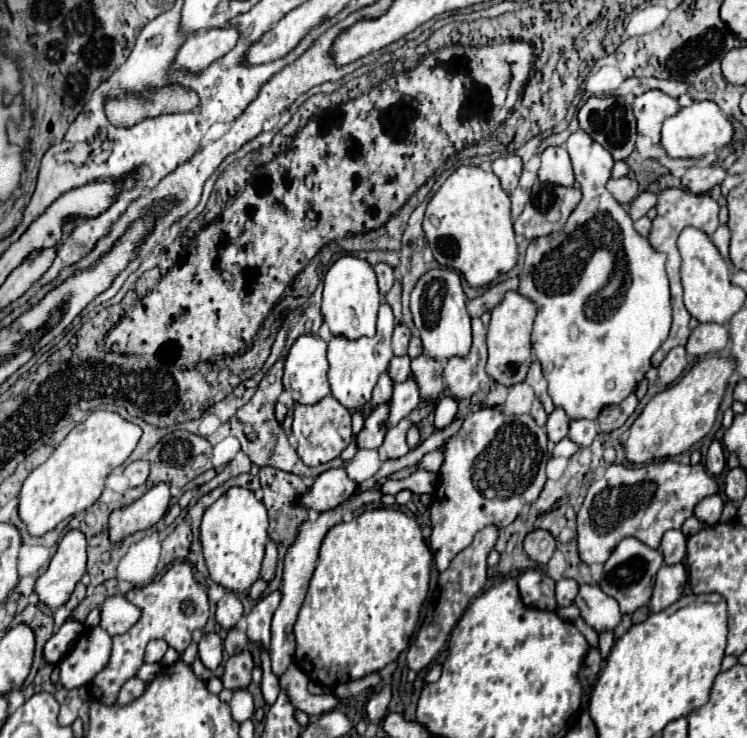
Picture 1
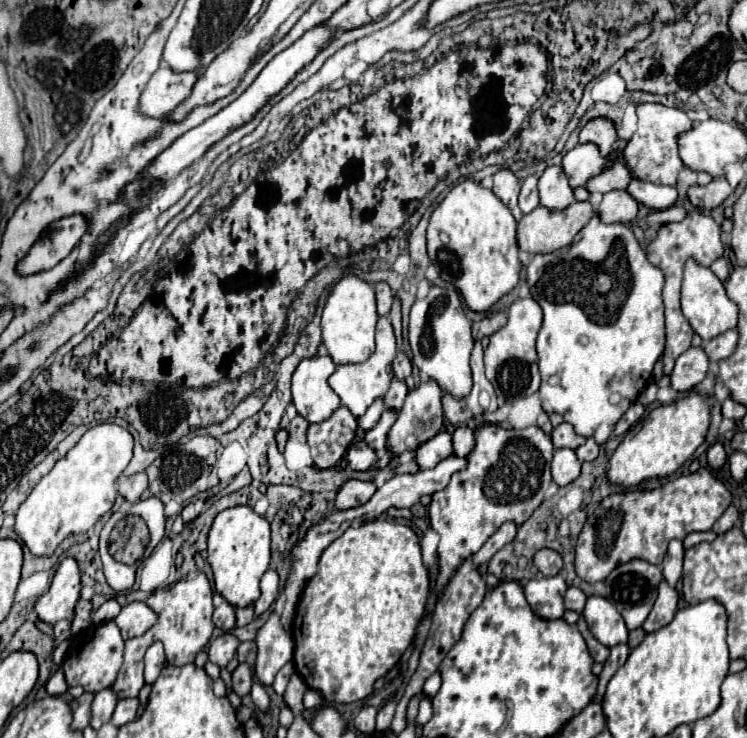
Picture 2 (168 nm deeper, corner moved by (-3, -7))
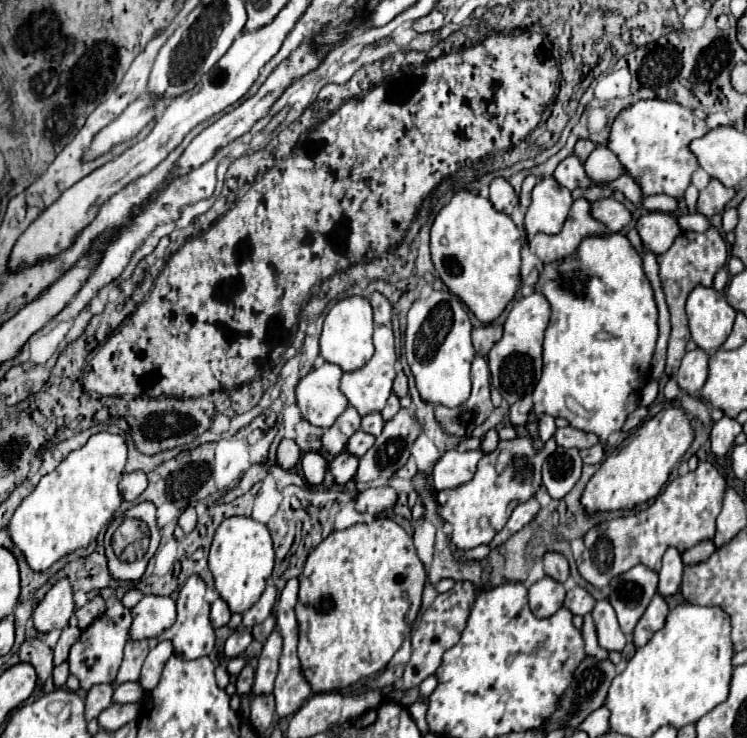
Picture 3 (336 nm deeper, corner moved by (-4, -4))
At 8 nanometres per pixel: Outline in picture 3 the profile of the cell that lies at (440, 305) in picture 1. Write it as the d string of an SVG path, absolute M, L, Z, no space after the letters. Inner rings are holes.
M432 291L428 299L414 301L406 323L406 361L424 401L458 407L470 397L470 363L474 359L470 333L472 323L454 293Z

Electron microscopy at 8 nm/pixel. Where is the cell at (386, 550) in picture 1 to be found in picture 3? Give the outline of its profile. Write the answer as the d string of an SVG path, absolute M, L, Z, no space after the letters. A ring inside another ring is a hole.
M374 519L372 523L362 523L362 525L352 525L348 529L342 531L332 531L310 555L308 561L304 565L300 579L300 595L298 595L298 605L296 605L296 619L298 619L298 657L300 657L300 665L302 665L302 673L306 677L306 681L310 683L314 693L332 693L332 691L342 691L344 687L350 687L378 671L382 671L390 659L394 657L394 653L400 649L400 645L404 643L404 639L410 635L412 623L420 611L422 605L422 591L424 591L424 583L426 583L426 569L422 565L422 561L416 555L416 547L412 543L412 537L392 519Z

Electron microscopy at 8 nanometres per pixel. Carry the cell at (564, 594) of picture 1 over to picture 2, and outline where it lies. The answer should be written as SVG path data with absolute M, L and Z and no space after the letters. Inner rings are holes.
M575 586L567 588L567 594L565 594L565 608L567 610L575 610L577 614L581 614L585 608L585 600L587 600L587 596L583 594L583 590L579 590Z

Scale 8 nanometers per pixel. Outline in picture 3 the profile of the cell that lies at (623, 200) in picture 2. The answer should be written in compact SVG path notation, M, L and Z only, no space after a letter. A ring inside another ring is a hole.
M614 197L594 201L592 203L592 217L598 219L600 223L604 223L610 231L620 231L622 227L626 227L632 221L630 209L624 203L616 201Z

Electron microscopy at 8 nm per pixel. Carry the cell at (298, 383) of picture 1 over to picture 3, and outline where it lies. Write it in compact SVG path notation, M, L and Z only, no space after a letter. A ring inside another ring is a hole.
M324 363L306 373L296 385L296 399L302 417L316 427L330 427L348 407L338 383L342 369L334 363Z

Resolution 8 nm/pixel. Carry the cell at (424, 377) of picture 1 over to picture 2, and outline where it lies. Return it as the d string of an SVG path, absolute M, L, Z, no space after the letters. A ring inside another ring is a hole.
M423 380L413 392L407 394L403 408L397 414L395 424L389 430L385 450L391 452L391 456L399 456L403 452L415 452L423 442L431 440L435 434L441 432L443 426L443 410L441 410L441 388L433 380Z

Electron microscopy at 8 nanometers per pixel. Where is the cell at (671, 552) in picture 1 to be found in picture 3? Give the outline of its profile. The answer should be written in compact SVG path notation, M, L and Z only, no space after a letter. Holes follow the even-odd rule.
M670 547L666 553L664 553L664 561L662 561L662 569L658 571L660 575L660 583L658 583L658 593L668 597L668 595L674 595L680 587L680 581L682 581L682 569L684 569L684 563L680 559L680 551L676 547Z

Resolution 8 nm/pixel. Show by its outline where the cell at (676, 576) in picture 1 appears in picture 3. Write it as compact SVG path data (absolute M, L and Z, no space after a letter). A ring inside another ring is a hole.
M656 593L654 599L650 601L646 613L642 615L642 619L638 621L638 625L636 625L636 629L634 629L634 643L636 643L636 647L646 645L646 641L648 641L656 631L660 631L660 629L666 625L668 613L670 613L670 609L668 609L666 599L664 599L660 593Z

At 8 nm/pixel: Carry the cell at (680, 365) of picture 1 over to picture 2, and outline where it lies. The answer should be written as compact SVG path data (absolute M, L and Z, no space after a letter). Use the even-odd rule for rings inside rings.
M701 346L689 348L675 362L675 368L671 372L671 388L677 392L689 392L707 376L707 372L709 358L705 350Z

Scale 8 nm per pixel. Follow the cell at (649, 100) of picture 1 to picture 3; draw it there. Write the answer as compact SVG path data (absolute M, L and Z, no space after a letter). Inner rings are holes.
M648 99L634 103L616 117L608 147L618 155L626 173L630 173L642 187L644 197L666 193L674 199L680 199L690 185L694 169L698 167L696 157L688 149L688 143L706 135L706 131L708 127L704 119L696 117L690 109L662 99Z

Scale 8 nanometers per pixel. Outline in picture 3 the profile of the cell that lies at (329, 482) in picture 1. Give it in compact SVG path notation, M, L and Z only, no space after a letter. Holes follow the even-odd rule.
M388 485L384 487L370 487L366 491L360 491L354 499L356 511L366 511L372 515L378 515L386 507L392 507L396 501L396 491Z

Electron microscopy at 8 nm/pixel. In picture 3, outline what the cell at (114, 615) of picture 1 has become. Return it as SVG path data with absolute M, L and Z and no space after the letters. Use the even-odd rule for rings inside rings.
M146 595L132 609L130 639L158 637L158 633L162 633L174 623L174 617L176 617L176 603L172 597Z

